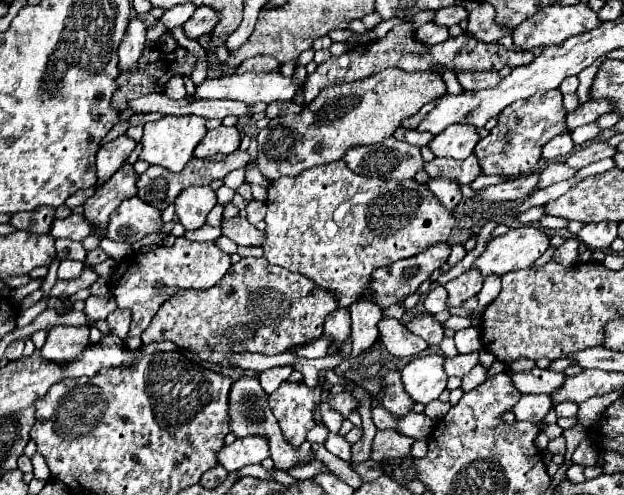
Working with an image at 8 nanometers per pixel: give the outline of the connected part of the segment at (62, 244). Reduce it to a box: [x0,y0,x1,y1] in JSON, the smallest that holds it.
[55,238,88,262]

